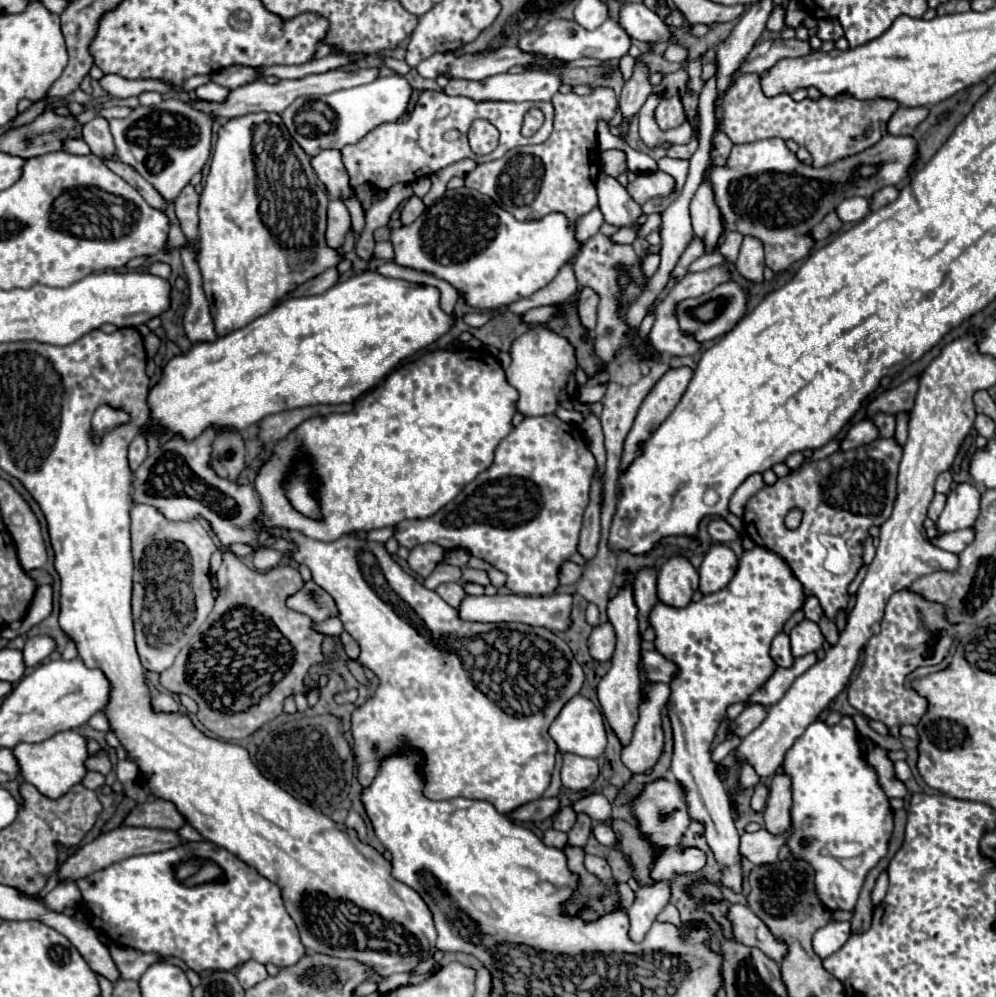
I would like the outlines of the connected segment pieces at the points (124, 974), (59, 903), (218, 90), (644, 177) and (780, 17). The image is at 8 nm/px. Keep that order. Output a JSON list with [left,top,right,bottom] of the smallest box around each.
[[110,945,160,981],[38,883,80,911],[194,81,230,101],[628,171,676,205],[768,5,786,31]]

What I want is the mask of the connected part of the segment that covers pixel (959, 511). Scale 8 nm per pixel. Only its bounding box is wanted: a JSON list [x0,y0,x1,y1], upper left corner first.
[938,483,980,531]

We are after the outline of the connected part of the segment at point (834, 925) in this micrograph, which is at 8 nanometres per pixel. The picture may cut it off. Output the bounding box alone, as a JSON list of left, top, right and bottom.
[812,921,850,959]

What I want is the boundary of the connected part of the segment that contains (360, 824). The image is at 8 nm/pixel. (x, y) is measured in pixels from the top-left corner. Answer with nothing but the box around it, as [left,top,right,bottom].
[346,811,366,839]

